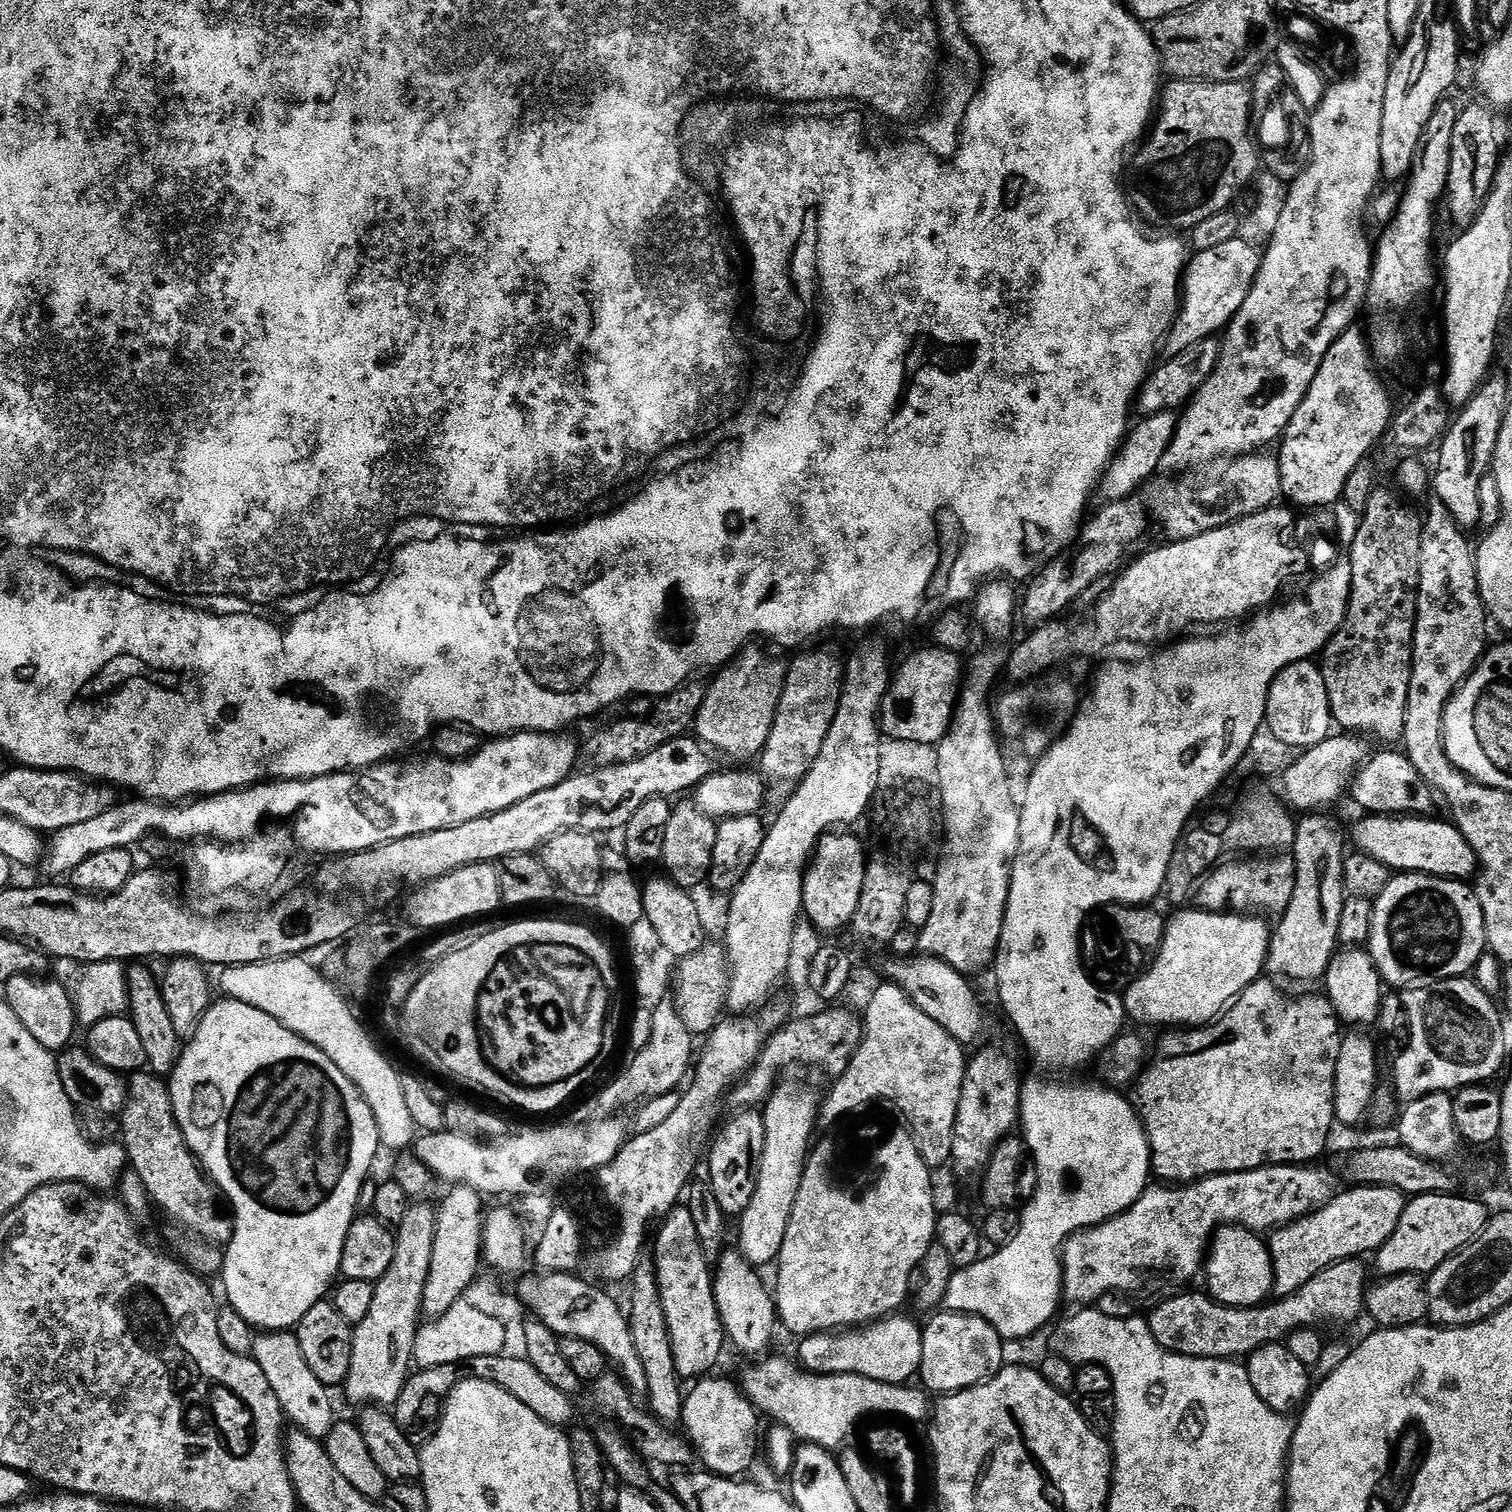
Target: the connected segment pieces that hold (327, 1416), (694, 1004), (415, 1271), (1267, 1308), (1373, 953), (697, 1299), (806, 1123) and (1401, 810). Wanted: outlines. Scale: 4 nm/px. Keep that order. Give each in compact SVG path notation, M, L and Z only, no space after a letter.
M268 1330L257 1335L252 1342L251 1359L262 1366L262 1374L266 1374L266 1382L270 1382L270 1390L280 1403L280 1411L288 1420L292 1419L295 1427L306 1435L319 1440L327 1439L337 1423L338 1416L332 1409L333 1393L306 1366L306 1358L302 1358L302 1346L298 1346L298 1338L288 1330Z
M705 942L694 954L683 957L674 973L674 1003L686 1030L704 1038L720 1023L728 995L728 953L723 943Z
M428 1202L413 1203L395 1229L394 1262L375 1283L374 1298L366 1318L355 1325L352 1334L350 1374L342 1392L359 1406L394 1406L413 1367L412 1351L416 1330L422 1323L426 1278L430 1258L434 1258L436 1208Z
M1359 1259L1355 1260L1343 1260L1337 1264L1331 1264L1326 1270L1322 1270L1318 1274L1314 1274L1314 1278L1310 1278L1310 1282L1306 1282L1306 1286L1302 1286L1298 1290L1294 1290L1294 1294L1289 1296L1279 1297L1275 1302L1277 1304L1272 1304L1273 1302L1265 1303L1263 1306L1257 1306L1254 1308L1227 1308L1225 1304L1219 1304L1217 1300L1213 1300L1211 1296L1205 1294L1203 1291L1192 1292L1196 1290L1188 1290L1185 1296L1172 1296L1169 1300L1164 1300L1152 1313L1146 1316L1148 1322L1148 1329L1150 1334L1158 1342L1158 1346L1162 1346L1165 1352L1177 1352L1183 1356L1193 1356L1194 1358L1214 1358L1215 1360L1226 1360L1229 1358L1246 1358L1254 1350L1258 1350L1264 1344L1279 1344L1281 1342L1287 1341L1288 1335L1291 1332L1295 1332L1298 1328L1313 1328L1315 1329L1318 1324L1352 1324L1356 1319L1359 1318L1360 1312L1365 1311L1366 1308L1366 1283L1364 1284L1364 1268Z
M1401 872L1389 879L1386 890L1372 905L1366 951L1387 987L1389 984L1407 990L1429 978L1467 977L1486 954L1487 947L1482 906L1475 891L1463 880Z
M687 1206L673 1208L663 1217L659 1228L654 1251L657 1289L672 1343L676 1374L681 1381L692 1382L707 1377L726 1349L724 1327L712 1289L713 1273L710 1262L704 1257L698 1230L694 1227L694 1218L690 1218Z
M786 1084L773 1091L763 1105L766 1142L756 1175L754 1198L750 1198L750 1206L746 1206L746 1210L738 1217L738 1251L753 1266L771 1265L779 1257L782 1242L786 1238L786 1226L790 1226L794 1198L798 1198L798 1186L802 1186L802 1174L813 1143L812 1131L816 1128L816 1116L818 1120L818 1096L816 1100L810 1089Z
M1380 750L1377 754L1369 755L1368 759L1360 765L1354 779L1350 784L1350 796L1356 799L1360 808L1365 808L1368 814L1387 814L1389 816L1402 816L1405 814L1428 814L1434 804L1434 793L1428 783L1421 778L1418 770L1409 762L1407 755L1400 750Z

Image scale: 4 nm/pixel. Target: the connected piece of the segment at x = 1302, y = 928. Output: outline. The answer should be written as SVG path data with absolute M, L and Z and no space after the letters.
M1308 814L1297 823L1294 846L1290 854L1296 859L1296 881L1294 882L1294 898L1290 898L1290 906L1279 917L1277 928L1273 927L1268 942L1268 963L1266 972L1277 988L1288 994L1308 994L1312 988L1321 983L1332 957L1338 951L1338 922L1342 919L1344 905L1344 861L1346 851L1340 841L1340 832L1327 820L1324 814Z

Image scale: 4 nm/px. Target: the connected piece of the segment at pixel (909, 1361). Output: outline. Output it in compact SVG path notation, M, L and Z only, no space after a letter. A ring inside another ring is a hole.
M893 1314L876 1321L875 1324L866 1324L851 1330L837 1330L834 1332L816 1332L812 1336L805 1336L799 1341L800 1357L798 1363L806 1372L815 1372L817 1376L841 1376L847 1372L858 1374L862 1378L874 1378L878 1382L891 1384L908 1384L920 1371L922 1358L922 1342L914 1338L918 1332L918 1324L905 1314Z

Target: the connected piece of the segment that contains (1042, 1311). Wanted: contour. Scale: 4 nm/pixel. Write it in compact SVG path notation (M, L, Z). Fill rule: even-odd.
M1024 1080L1020 1089L1020 1112L1018 1115L1018 1128L1022 1133L1022 1141L1024 1143L1027 1155L1030 1160L1036 1163L1036 1193L1028 1200L1028 1205L1020 1212L1020 1225L1015 1225L1014 1231L1009 1235L1007 1242L999 1245L995 1249L993 1256L988 1254L981 1255L978 1262L974 1262L965 1268L955 1269L950 1278L950 1284L946 1286L946 1292L942 1301L943 1307L949 1312L965 1312L967 1316L980 1316L986 1322L990 1322L990 1326L994 1326L994 1330L1004 1340L1014 1340L1026 1338L1028 1335L1034 1334L1042 1327L1046 1327L1053 1323L1052 1315L1056 1312L1056 1306L1062 1300L1062 1269L1060 1266L1060 1253L1064 1247L1064 1241L1072 1237L1076 1232L1082 1231L1084 1228L1093 1228L1098 1226L1103 1220L1114 1218L1118 1214L1122 1214L1130 1206L1134 1206L1134 1202L1138 1202L1138 1198L1143 1194L1144 1189L1149 1187L1150 1177L1153 1175L1152 1170L1152 1151L1148 1145L1148 1135L1144 1133L1144 1124L1141 1122L1139 1115L1134 1107L1133 1101L1128 1100L1124 1096L1119 1096L1119 1091L1113 1090L1111 1087L1103 1086L1099 1088L1096 1084L1059 1084L1058 1081L1052 1080ZM1069 1172L1076 1179L1076 1189L1068 1192L1068 1180L1064 1175Z

